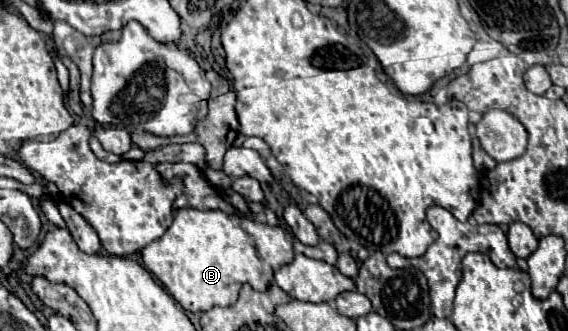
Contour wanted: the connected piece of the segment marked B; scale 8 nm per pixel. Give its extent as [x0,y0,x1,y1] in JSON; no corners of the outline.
[143,208,293,312]

